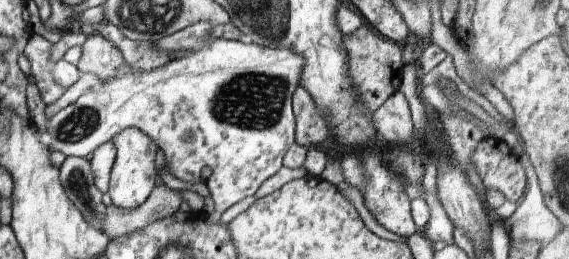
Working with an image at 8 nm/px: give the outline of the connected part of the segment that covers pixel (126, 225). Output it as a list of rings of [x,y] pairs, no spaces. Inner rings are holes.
[[[157,184],[150,196],[140,206],[123,209],[114,205],[107,207],[102,232],[111,240],[139,231],[158,219],[171,217],[177,210],[185,208],[181,191]]]

